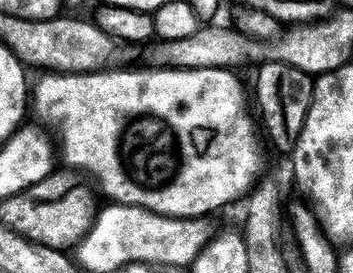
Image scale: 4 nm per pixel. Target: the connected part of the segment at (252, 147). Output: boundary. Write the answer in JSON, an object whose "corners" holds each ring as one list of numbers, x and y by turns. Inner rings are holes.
{"corners":[[207,67,197,71,185,70,180,75,159,75,156,71,128,71,132,69,113,69,102,71,94,75,62,75,48,73,44,80,34,87,34,111,40,118,39,126,56,134,55,142,58,144,62,163,73,167,76,171,85,171,90,178,96,179,100,186,99,194,105,195,108,201,121,207,141,207,142,209,164,215,167,219,203,219,211,216,211,211,220,211,231,203,236,203,245,198,256,186,261,178,260,172,260,139,256,136,256,127,248,116,248,99,244,96,244,87,239,79,232,75,231,70,223,67]]}

